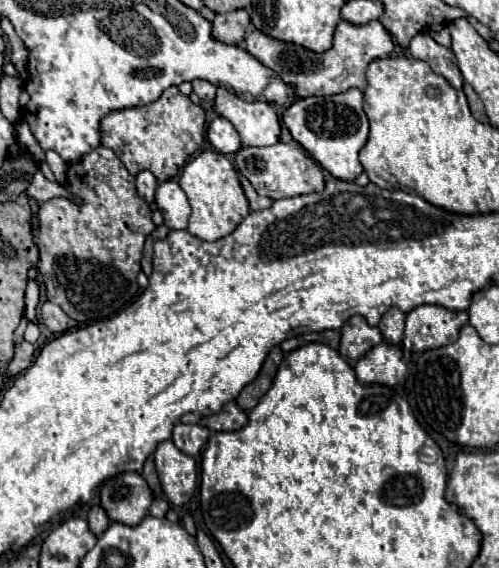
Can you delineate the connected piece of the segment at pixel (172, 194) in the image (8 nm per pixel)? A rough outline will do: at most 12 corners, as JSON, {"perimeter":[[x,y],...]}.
{"perimeter":[[178,181],[158,185],[168,229],[186,229],[190,205]]}

